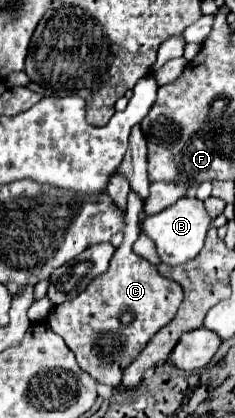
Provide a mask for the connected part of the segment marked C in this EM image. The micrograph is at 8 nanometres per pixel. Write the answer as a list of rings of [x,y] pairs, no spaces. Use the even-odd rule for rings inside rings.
[[[136,191],[128,193],[126,205],[126,231],[123,232],[122,245],[110,259],[108,271],[92,279],[90,285],[72,301],[52,307],[48,315],[48,325],[64,339],[68,349],[76,355],[78,365],[90,373],[98,383],[118,387],[124,369],[140,355],[152,335],[168,325],[180,303],[182,287],[162,277],[154,265],[138,257],[132,250],[132,243],[140,235],[140,213],[142,197]]]

